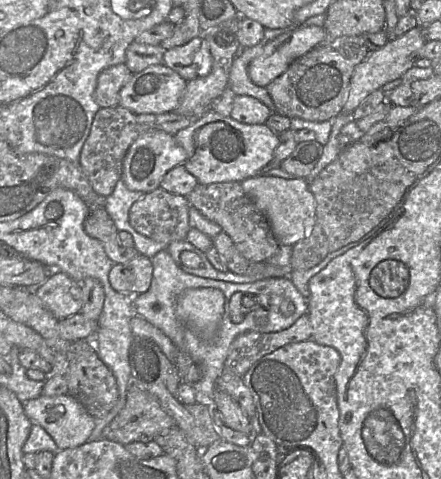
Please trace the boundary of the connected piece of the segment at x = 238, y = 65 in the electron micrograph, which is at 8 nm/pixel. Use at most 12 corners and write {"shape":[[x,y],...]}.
{"shape":[[263,42],[235,57],[229,85],[235,95],[252,96],[277,113],[267,89],[248,74],[251,61],[261,54]]}

